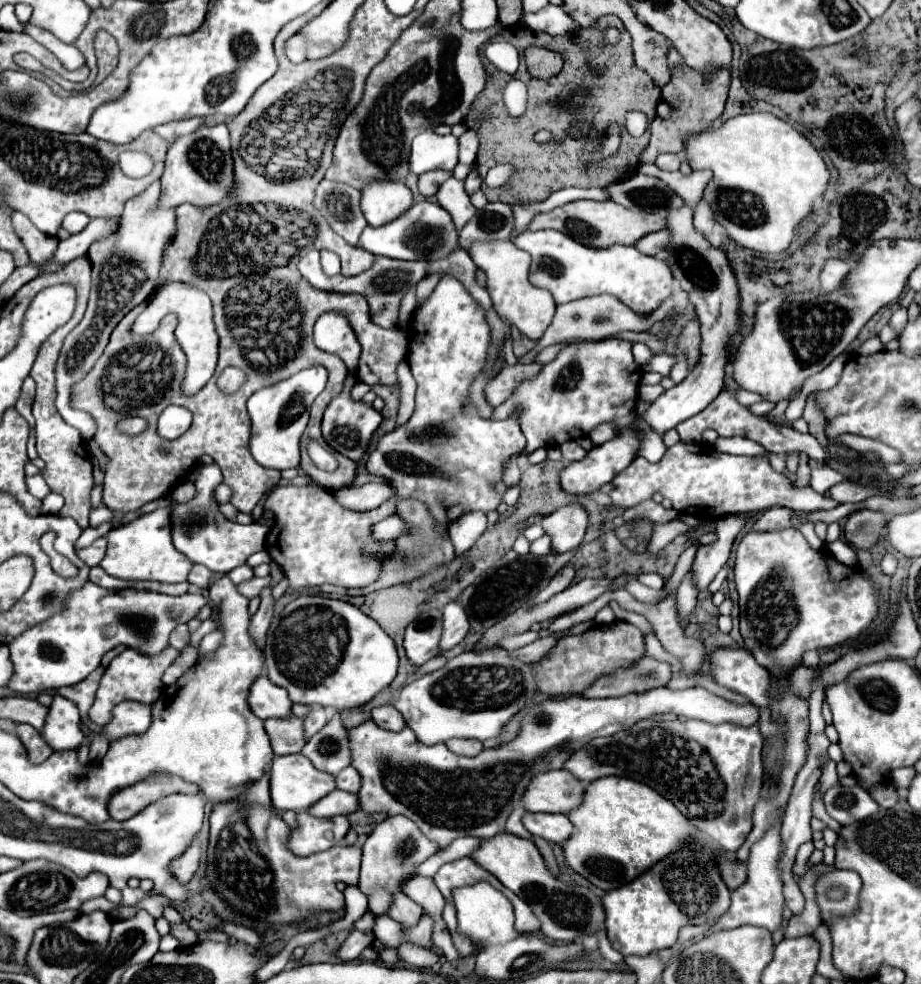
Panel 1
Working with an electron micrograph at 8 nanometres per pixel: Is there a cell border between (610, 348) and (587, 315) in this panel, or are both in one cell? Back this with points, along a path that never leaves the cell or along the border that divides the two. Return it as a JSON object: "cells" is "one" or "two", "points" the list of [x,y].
{"cells":"two","points":[[564,344],[566,342],[577,341],[600,341],[614,336]]}

